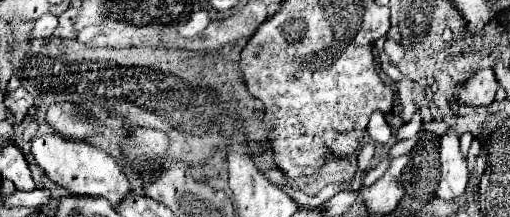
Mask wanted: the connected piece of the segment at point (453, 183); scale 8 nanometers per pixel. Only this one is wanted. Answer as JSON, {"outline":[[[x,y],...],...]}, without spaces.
{"outline":[[[455,127],[443,133],[439,151],[441,151],[441,179],[435,195],[445,201],[451,201],[463,195],[469,179],[467,157],[459,149],[459,133]]]}

